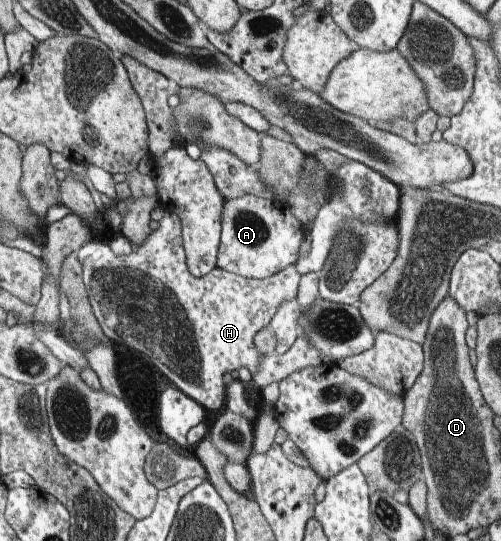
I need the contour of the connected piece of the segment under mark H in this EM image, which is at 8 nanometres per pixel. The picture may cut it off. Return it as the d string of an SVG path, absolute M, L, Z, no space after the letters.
M166 211L163 214L163 218L159 220L158 228L151 232L151 234L145 238L145 242L141 242L141 246L135 247L129 255L117 256L113 254L108 244L103 244L103 242L96 241L95 239L87 242L82 248L79 248L79 251L76 254L82 267L82 278L84 280L84 285L86 286L86 291L88 292L94 315L100 322L102 332L106 334L106 337L110 341L113 340L113 344L117 342L117 344L125 344L125 346L127 346L127 340L129 340L129 348L139 350L139 352L151 356L151 358L153 358L153 364L155 364L155 366L157 366L157 368L159 368L159 370L163 372L163 374L165 374L165 376L167 376L167 378L169 378L180 391L183 391L183 394L186 394L188 397L191 397L200 405L204 406L208 413L217 412L217 410L226 403L226 386L223 380L225 380L225 374L227 374L227 372L238 370L242 366L248 367L251 374L255 372L259 359L265 355L259 353L255 348L254 336L263 327L269 326L281 301L295 297L298 290L298 282L300 281L299 272L295 270L296 264L291 264L289 268L281 270L279 274L275 274L274 276L271 276L271 278L265 279L249 279L234 273L229 273L218 267L211 270L206 276L195 278L193 274L190 274L187 268L186 254L182 240L181 222L175 214Z

